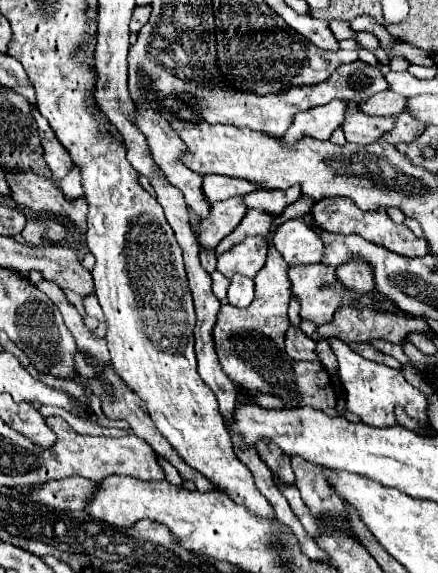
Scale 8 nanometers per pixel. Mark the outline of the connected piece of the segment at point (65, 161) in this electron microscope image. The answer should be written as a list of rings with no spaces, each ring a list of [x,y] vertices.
[[[32,107],[32,115],[38,123],[38,133],[40,133],[40,141],[44,147],[44,159],[48,163],[48,167],[52,169],[52,173],[56,175],[56,179],[64,179],[70,171],[72,171],[72,159],[68,155],[68,151],[64,149],[64,145],[60,145],[60,141],[56,139],[52,127],[48,125],[48,121],[38,113],[36,107]]]

